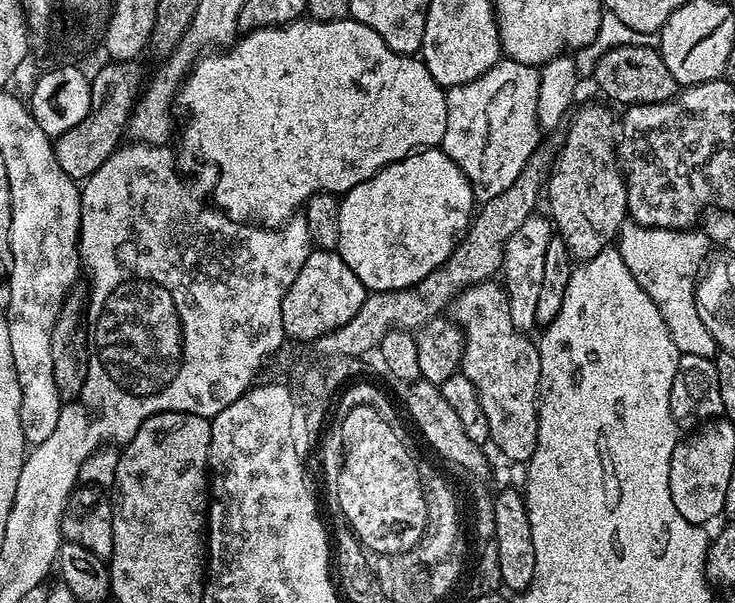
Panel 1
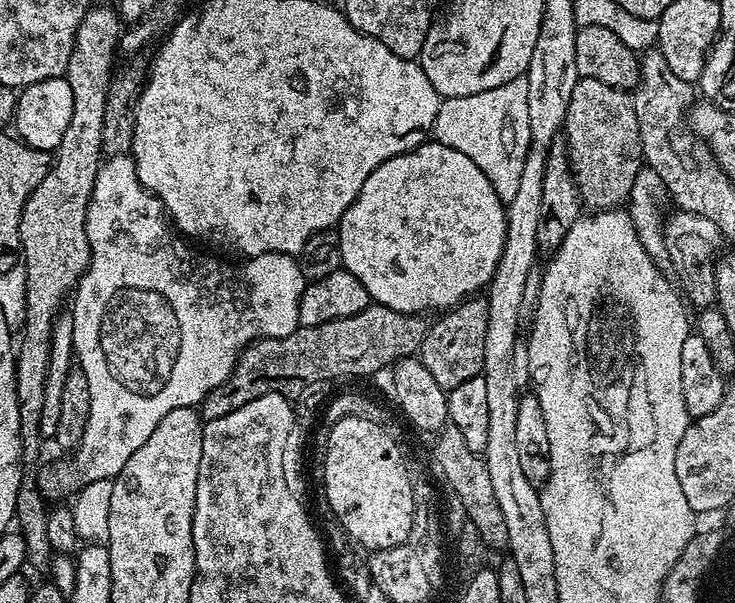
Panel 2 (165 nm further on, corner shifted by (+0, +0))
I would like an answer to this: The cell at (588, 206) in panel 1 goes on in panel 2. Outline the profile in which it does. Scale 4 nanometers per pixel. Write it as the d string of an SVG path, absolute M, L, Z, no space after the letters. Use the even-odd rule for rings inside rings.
M585 76L577 79L574 94L570 94L570 110L566 110L562 134L585 209L620 208L631 194L644 159L638 114L632 102L633 97L624 88L606 86L598 78Z

